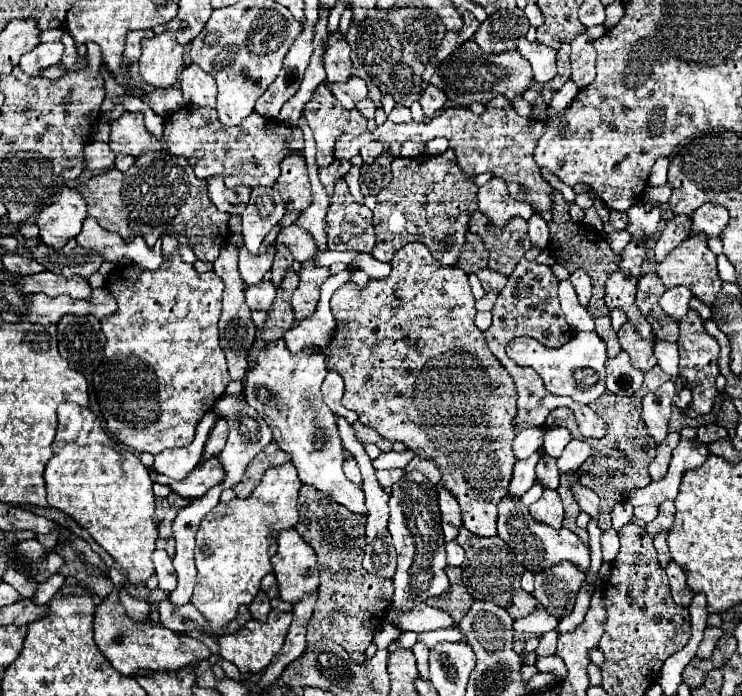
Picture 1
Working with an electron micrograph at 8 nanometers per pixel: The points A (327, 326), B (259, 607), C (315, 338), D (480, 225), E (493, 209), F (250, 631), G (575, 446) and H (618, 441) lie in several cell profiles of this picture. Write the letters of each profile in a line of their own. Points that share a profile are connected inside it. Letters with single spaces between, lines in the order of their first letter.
A C
B
D
E
F
G
H

